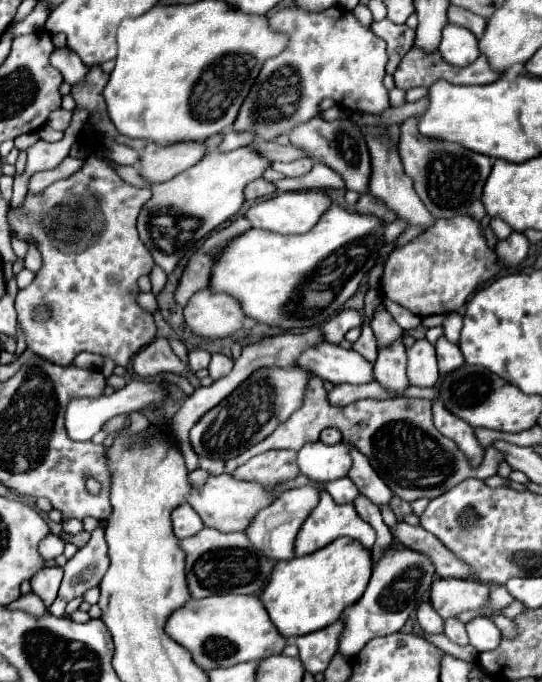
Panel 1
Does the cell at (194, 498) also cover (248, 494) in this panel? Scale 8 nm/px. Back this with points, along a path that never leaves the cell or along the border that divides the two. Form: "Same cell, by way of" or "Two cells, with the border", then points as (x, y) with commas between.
Same cell, by way of (216, 504)

